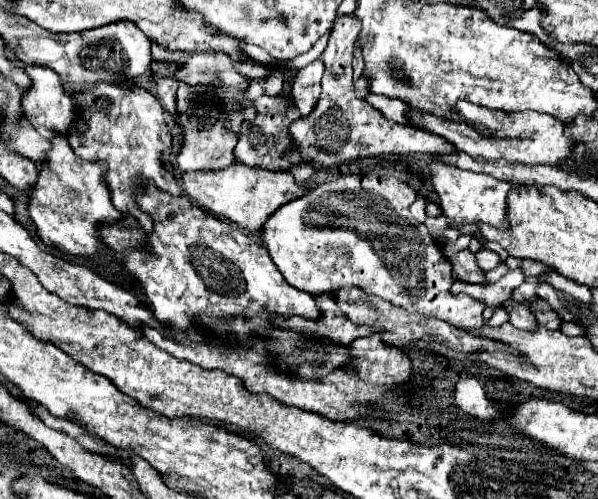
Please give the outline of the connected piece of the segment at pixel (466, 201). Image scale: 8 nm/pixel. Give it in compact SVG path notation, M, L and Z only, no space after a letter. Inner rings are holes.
M433 158L429 162L429 170L431 170L433 188L439 194L441 210L449 218L449 226L463 224L463 222L469 222L469 224L485 222L485 224L495 226L495 228L507 228L509 226L507 224L507 202L505 202L505 196L511 190L509 182L497 180L489 174L461 170L453 164L445 164L439 158Z

